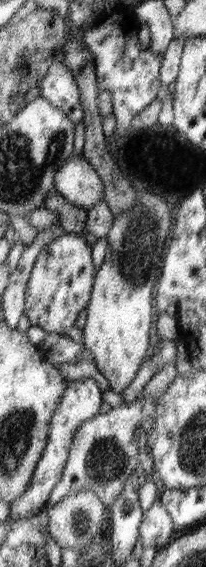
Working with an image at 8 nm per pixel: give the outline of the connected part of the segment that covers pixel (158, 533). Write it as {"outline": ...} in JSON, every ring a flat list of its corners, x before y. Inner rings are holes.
{"outline":[[158,500,143,515,138,539,145,549,155,545,160,549,171,541,173,530,175,530,174,523,163,503]]}

